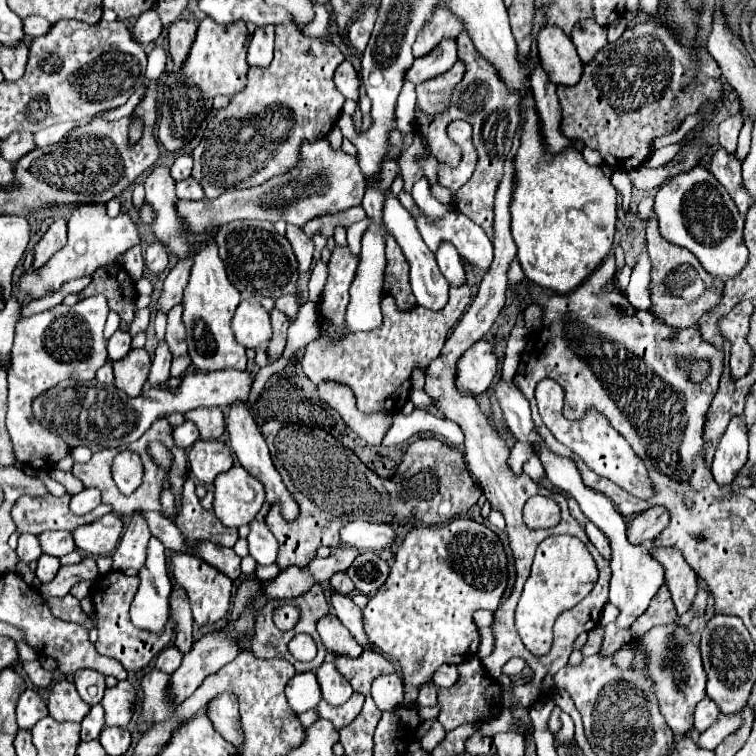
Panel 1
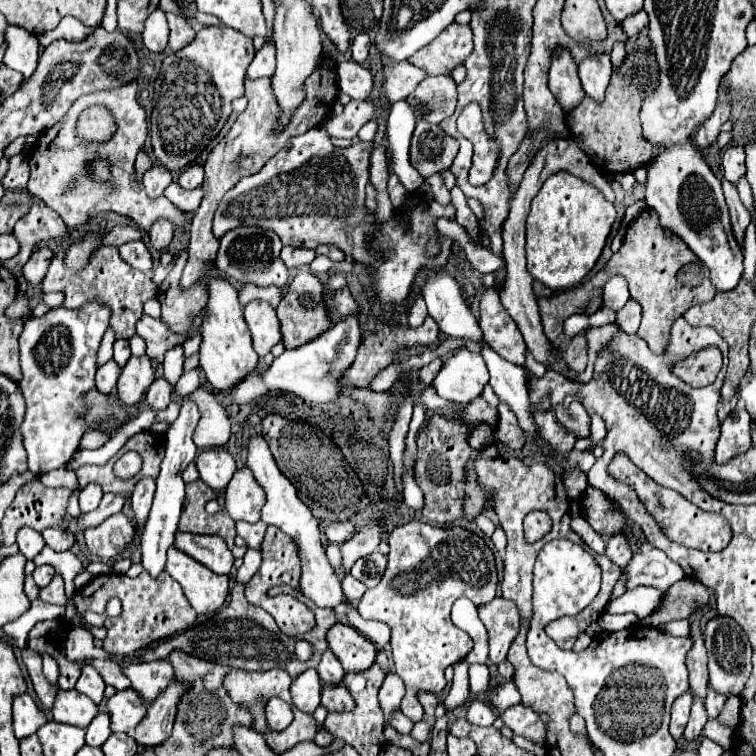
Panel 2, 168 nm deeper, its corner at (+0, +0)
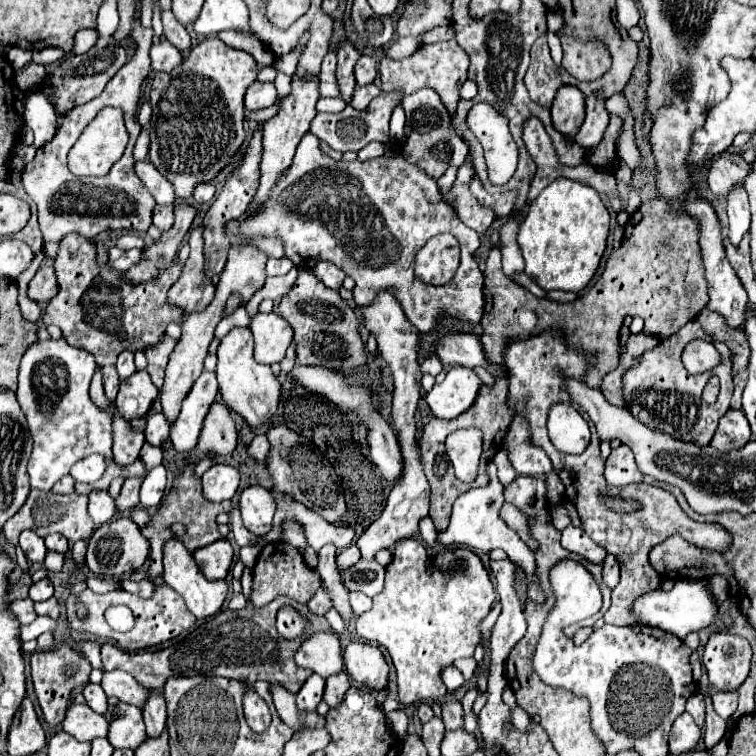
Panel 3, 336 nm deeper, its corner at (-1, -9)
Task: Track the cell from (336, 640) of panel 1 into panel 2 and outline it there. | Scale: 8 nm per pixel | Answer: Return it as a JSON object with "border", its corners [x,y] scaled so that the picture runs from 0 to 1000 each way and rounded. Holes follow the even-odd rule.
{"border":[[[446,824],[433,837],[433,851],[456,888],[485,885],[496,874],[496,853],[464,827]]]}

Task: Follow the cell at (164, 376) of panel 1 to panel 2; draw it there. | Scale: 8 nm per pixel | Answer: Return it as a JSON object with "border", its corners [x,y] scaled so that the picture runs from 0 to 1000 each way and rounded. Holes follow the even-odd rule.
{"border":[[[208,499],[200,512],[197,512],[197,520],[194,520],[194,533],[200,541],[218,541],[226,530],[226,509],[218,499]]]}

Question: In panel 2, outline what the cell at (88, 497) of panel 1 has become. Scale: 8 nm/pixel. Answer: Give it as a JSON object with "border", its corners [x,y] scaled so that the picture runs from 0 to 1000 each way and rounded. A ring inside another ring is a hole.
{"border":[[[118,639],[112,647],[104,649],[104,671],[107,671],[107,676],[115,679],[115,676],[128,673],[134,657],[136,657],[134,642],[128,642],[128,639]]]}

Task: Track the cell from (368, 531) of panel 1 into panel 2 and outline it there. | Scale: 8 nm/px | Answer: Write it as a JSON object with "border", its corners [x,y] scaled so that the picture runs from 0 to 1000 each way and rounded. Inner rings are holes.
{"border":[[[454,689],[454,692],[425,692],[425,700],[427,700],[430,710],[438,718],[456,718],[472,702],[470,692],[464,692],[464,689]]]}

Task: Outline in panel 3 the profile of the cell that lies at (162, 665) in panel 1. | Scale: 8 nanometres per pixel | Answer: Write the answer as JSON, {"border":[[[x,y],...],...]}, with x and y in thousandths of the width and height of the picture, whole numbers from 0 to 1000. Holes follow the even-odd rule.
{"border":[[[201,918],[193,929],[190,944],[190,958],[193,958],[193,971],[196,976],[209,976],[220,960],[220,929],[214,929],[212,918]]]}

